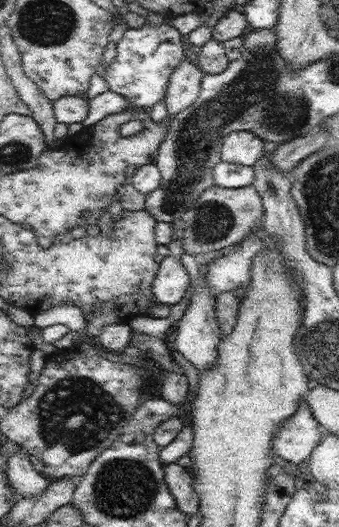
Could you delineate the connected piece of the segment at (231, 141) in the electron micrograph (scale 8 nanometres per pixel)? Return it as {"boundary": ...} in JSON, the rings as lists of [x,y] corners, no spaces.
{"boundary":[[[236,130],[224,138],[221,160],[254,166],[264,154],[265,142],[249,130]]]}

